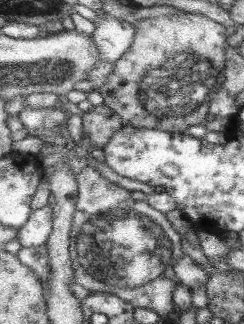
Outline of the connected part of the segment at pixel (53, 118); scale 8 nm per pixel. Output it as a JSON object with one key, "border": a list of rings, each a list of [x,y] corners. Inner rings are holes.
{"border":[[[39,108],[26,109],[18,114],[19,120],[25,125],[30,136],[38,136],[42,130],[59,133],[60,126],[68,122],[68,113],[60,109]]]}

